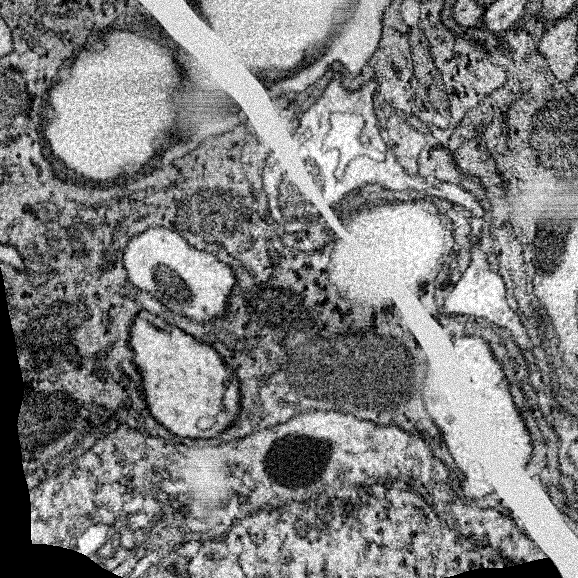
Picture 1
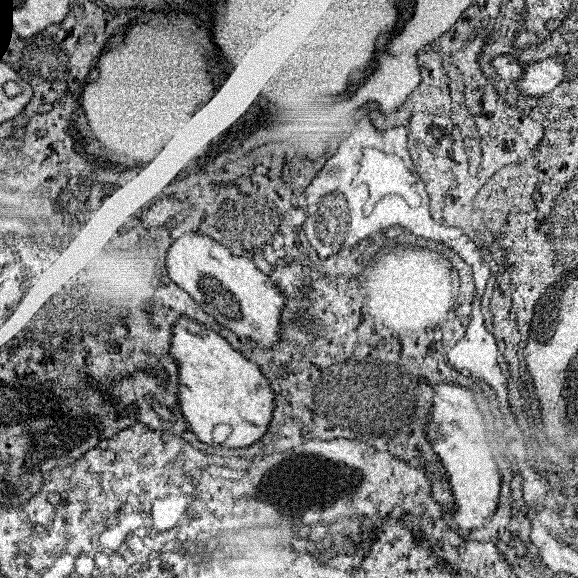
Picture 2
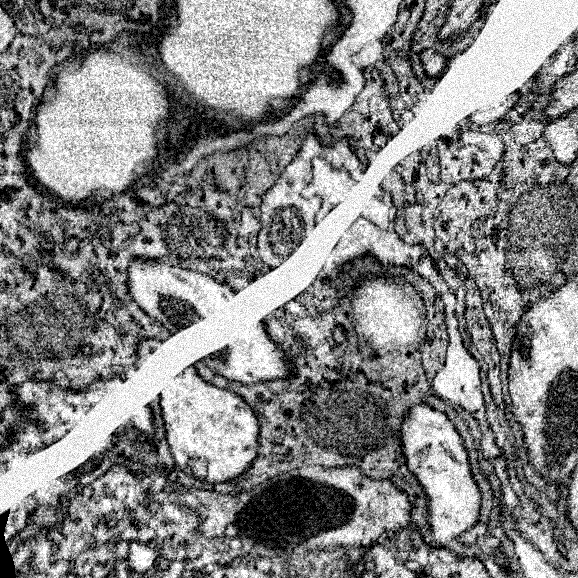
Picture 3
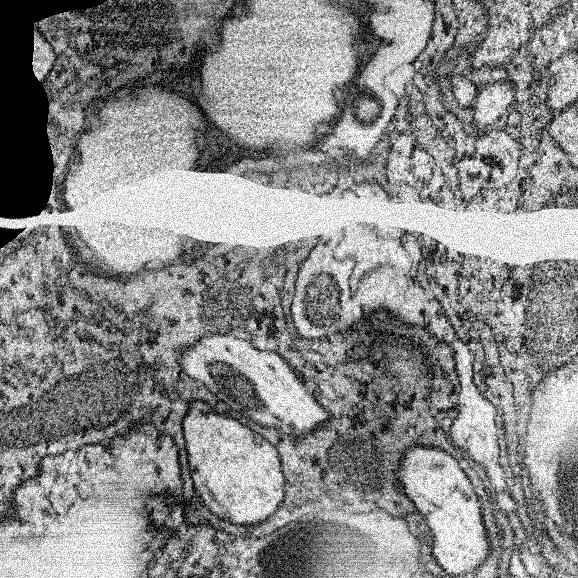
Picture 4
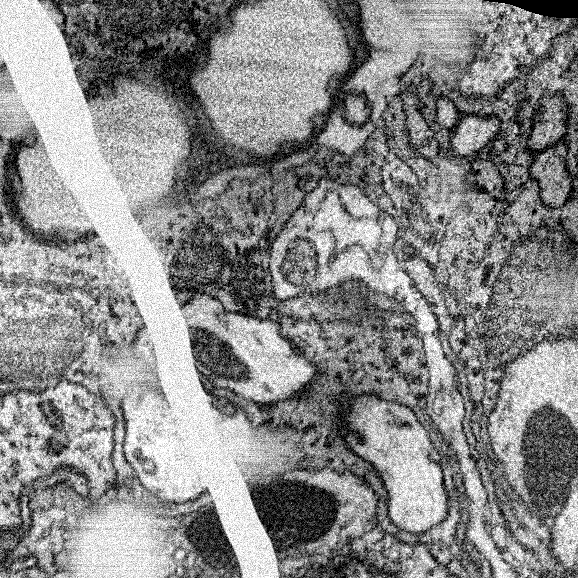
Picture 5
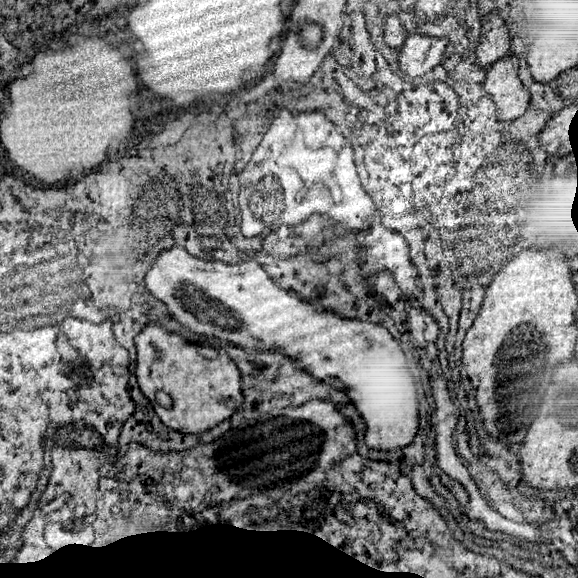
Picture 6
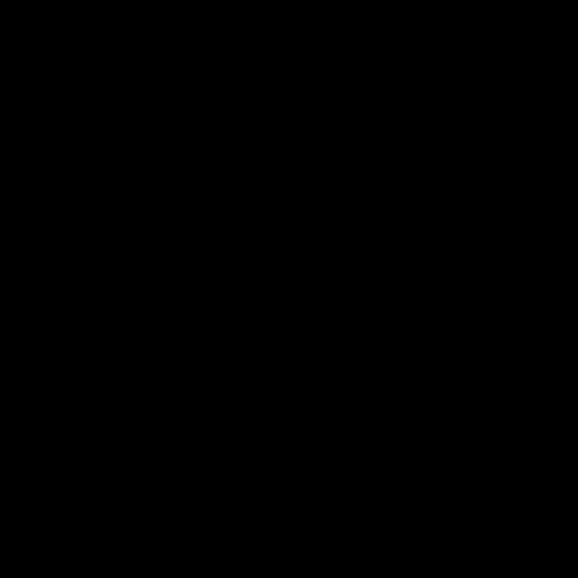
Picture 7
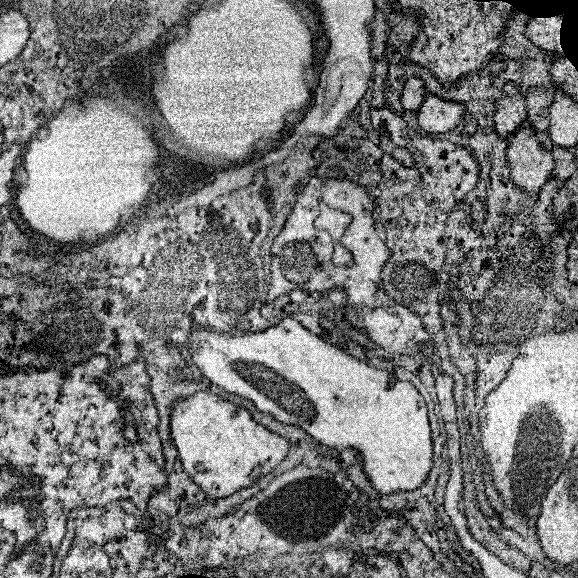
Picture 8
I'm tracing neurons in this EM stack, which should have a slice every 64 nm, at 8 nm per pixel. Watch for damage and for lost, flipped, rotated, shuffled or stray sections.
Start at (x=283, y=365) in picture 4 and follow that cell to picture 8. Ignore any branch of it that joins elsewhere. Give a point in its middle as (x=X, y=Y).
(x=302, y=381)

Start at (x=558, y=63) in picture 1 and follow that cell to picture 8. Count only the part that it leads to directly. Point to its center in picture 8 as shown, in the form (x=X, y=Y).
(x=530, y=166)

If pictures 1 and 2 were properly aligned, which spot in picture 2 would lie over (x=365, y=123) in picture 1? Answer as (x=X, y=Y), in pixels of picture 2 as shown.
(x=398, y=160)

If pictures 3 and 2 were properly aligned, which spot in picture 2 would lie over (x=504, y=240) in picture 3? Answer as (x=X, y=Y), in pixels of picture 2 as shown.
(x=542, y=236)

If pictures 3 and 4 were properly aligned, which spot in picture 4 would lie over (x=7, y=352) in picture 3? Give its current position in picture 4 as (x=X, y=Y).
(x=47, y=425)

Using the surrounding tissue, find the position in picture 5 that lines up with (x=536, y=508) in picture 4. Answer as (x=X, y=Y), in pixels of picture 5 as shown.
(x=508, y=479)

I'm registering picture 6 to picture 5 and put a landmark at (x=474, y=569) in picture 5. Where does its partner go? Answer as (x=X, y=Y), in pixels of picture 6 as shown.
(x=454, y=492)

